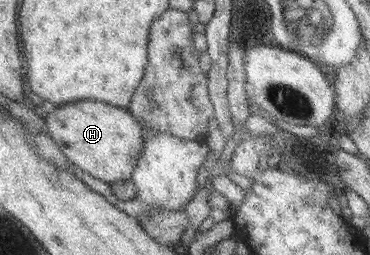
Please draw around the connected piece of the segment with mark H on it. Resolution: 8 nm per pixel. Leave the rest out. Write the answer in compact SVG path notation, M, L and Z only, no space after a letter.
M102 100L70 102L56 106L56 110L48 107L50 114L45 115L46 126L72 162L111 185L133 178L142 150L146 148L146 135L141 122L129 109Z

